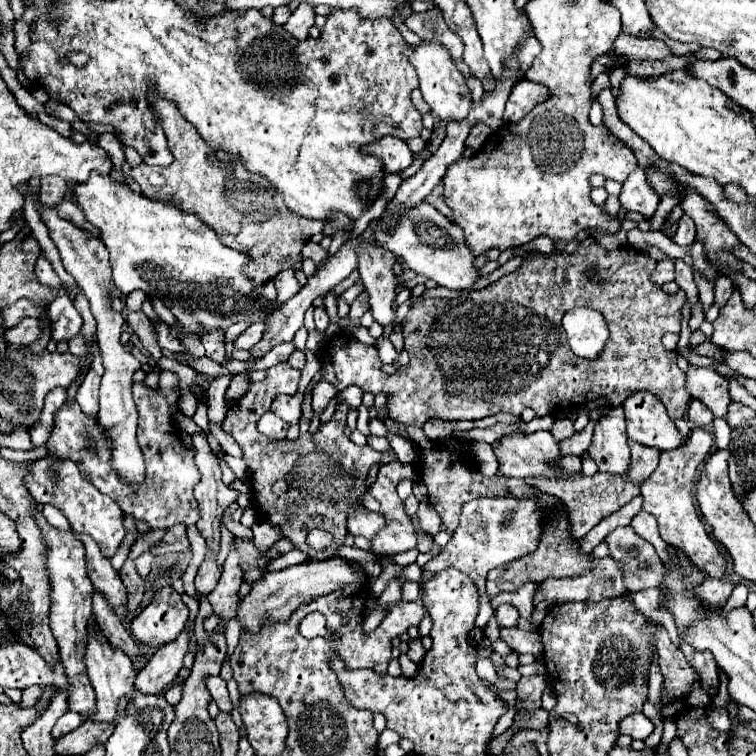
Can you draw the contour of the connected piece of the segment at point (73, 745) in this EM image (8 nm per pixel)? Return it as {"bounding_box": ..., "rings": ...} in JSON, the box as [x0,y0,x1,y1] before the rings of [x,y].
{"bounding_box":[54,721,112,755],"rings":[[[86,721],[78,729],[66,733],[64,737],[58,737],[54,741],[54,753],[56,755],[84,755],[98,743],[104,743],[110,735],[112,735],[110,723]]]}

